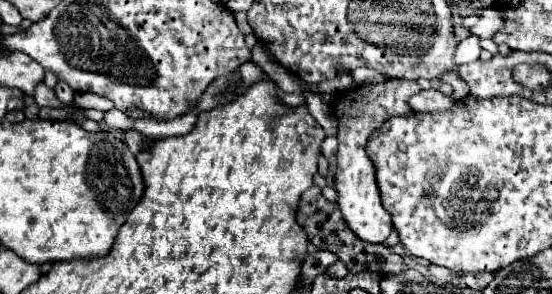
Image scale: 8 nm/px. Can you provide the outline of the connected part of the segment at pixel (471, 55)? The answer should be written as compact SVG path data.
M469 35L467 39L463 39L455 51L455 57L453 57L453 63L455 65L465 65L465 63L471 63L471 61L477 61L479 59L479 53L481 53L481 47L479 47L479 37L475 35Z

